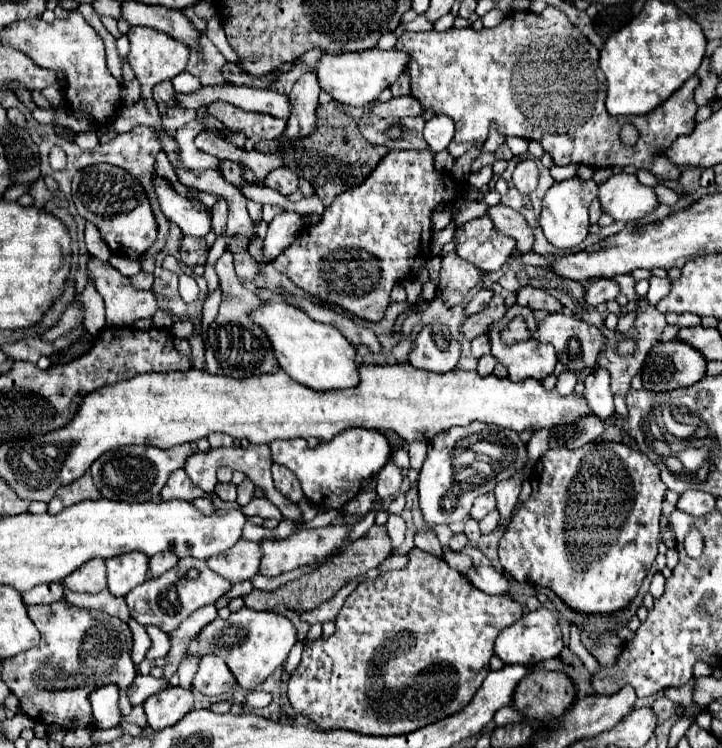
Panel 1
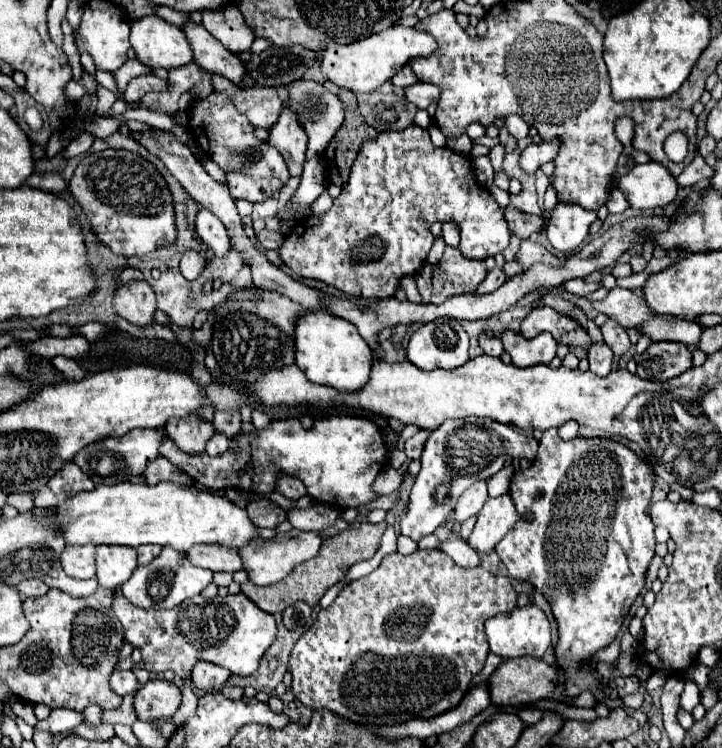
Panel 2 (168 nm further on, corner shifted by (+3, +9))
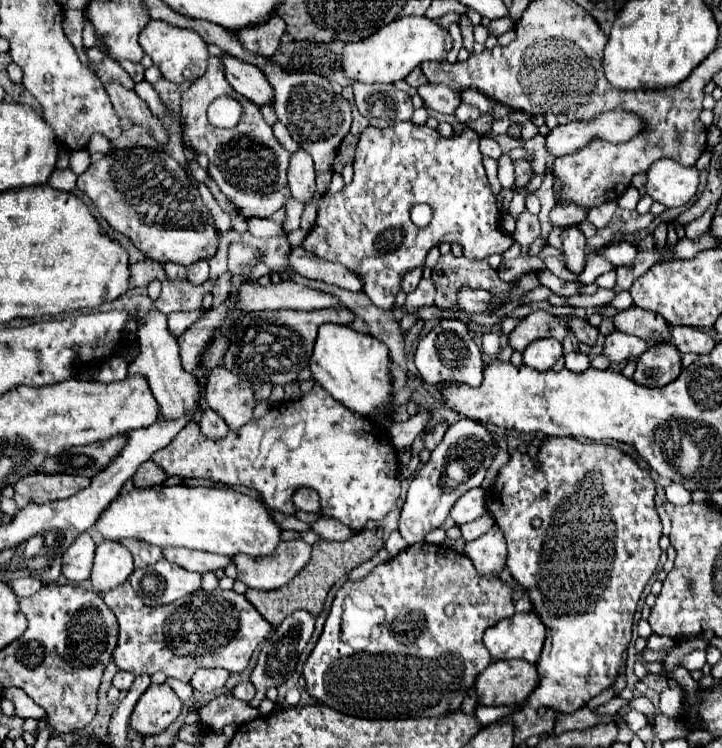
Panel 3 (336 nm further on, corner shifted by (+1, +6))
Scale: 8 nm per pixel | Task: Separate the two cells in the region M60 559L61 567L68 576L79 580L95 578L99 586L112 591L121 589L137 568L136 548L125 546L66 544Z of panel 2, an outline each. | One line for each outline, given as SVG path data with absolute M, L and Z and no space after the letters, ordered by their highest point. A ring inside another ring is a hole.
M66 544L61 551L61 567L74 579L96 578L96 546L93 544Z
M97 545L96 578L99 586L117 591L128 581L137 568L136 548Z

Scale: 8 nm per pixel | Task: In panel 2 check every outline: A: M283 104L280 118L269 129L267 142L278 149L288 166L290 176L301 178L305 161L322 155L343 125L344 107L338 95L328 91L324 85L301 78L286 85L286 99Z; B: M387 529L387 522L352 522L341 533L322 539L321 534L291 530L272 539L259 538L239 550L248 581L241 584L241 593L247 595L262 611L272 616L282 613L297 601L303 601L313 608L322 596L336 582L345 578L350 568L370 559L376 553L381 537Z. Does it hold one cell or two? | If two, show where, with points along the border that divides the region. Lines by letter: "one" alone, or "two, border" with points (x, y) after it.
A: two, border (284, 107), (290, 108), (296, 114), (297, 120), (307, 136), (305, 150), (307, 158)
B: two, border (323, 540), (314, 556), (298, 564), (281, 580), (267, 585), (256, 584), (248, 580)

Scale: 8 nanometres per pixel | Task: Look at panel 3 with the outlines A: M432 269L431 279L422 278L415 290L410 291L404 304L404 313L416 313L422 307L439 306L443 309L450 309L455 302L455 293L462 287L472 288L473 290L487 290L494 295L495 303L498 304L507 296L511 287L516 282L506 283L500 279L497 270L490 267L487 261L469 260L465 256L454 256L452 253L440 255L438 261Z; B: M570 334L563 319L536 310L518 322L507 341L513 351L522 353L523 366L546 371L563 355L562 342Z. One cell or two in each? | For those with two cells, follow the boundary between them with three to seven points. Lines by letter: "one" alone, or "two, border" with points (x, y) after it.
A: two, border (431, 278), (434, 286), (435, 305)
B: two, border (561, 343), (554, 337), (539, 337), (534, 339), (522, 352)

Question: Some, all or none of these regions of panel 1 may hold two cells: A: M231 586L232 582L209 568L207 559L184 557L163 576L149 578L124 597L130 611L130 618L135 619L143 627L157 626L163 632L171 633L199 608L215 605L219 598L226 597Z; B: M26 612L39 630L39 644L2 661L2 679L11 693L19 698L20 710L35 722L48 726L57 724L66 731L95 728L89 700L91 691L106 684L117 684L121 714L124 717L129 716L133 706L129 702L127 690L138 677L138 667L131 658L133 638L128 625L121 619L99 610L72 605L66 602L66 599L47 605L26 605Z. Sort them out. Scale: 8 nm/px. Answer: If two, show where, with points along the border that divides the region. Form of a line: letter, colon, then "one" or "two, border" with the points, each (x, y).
A: one
B: one

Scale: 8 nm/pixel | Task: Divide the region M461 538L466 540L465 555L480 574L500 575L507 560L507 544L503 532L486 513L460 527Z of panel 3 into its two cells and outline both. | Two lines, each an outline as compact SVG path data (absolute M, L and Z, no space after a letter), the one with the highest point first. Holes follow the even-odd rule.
M487 511L481 518L478 518L469 524L462 524L462 527L460 527L461 538L464 538L467 543L473 542L484 535L485 532L488 532L494 523L492 516Z
M497 524L473 542L466 543L465 555L480 574L500 575L507 560L507 544Z

